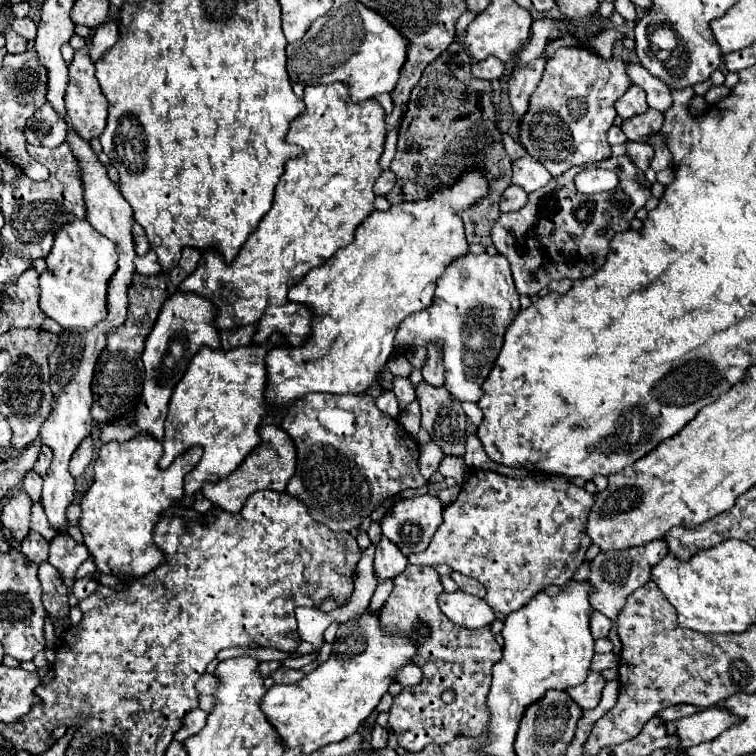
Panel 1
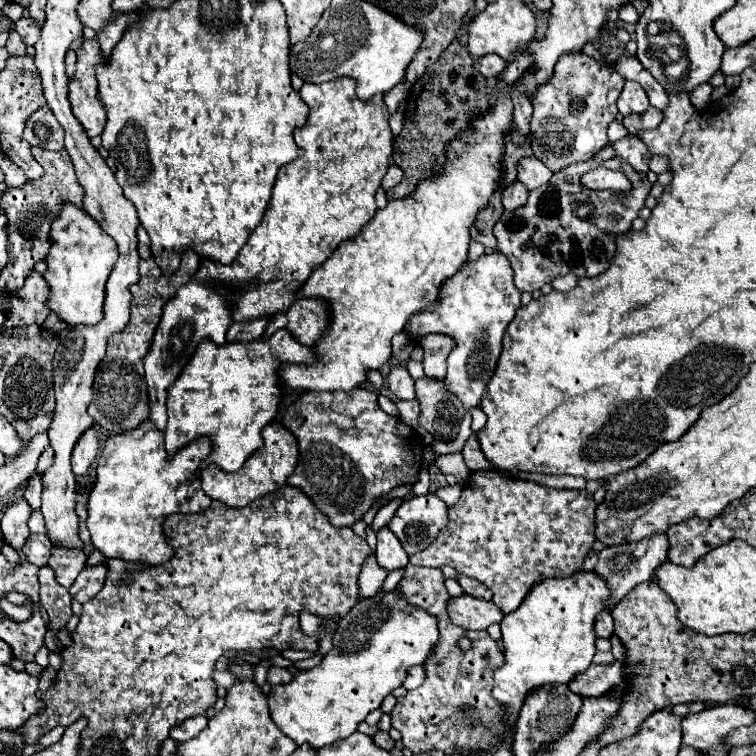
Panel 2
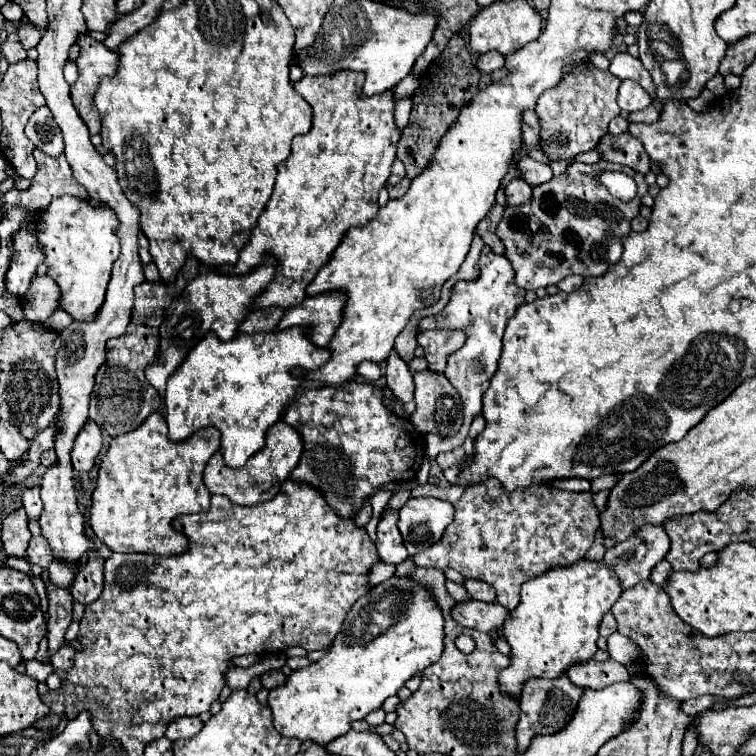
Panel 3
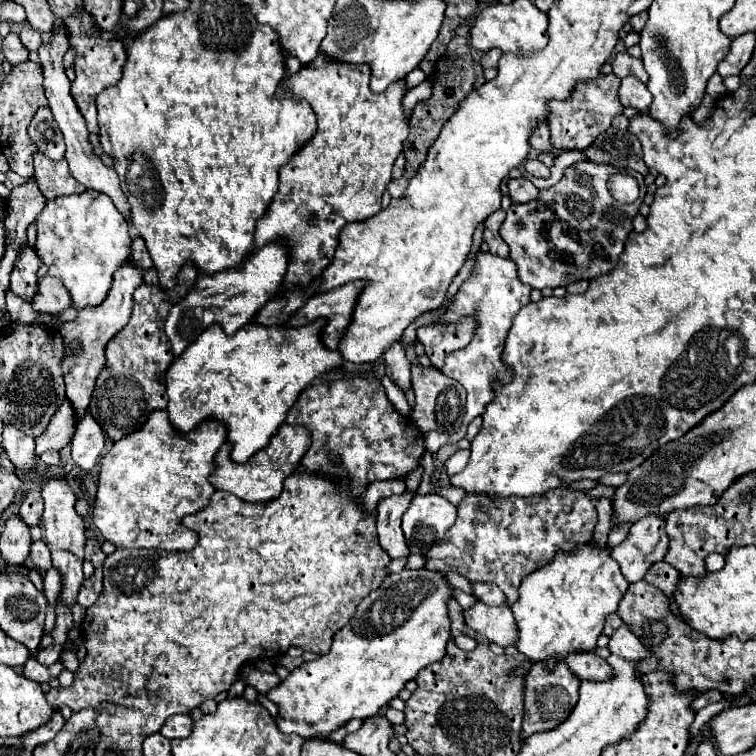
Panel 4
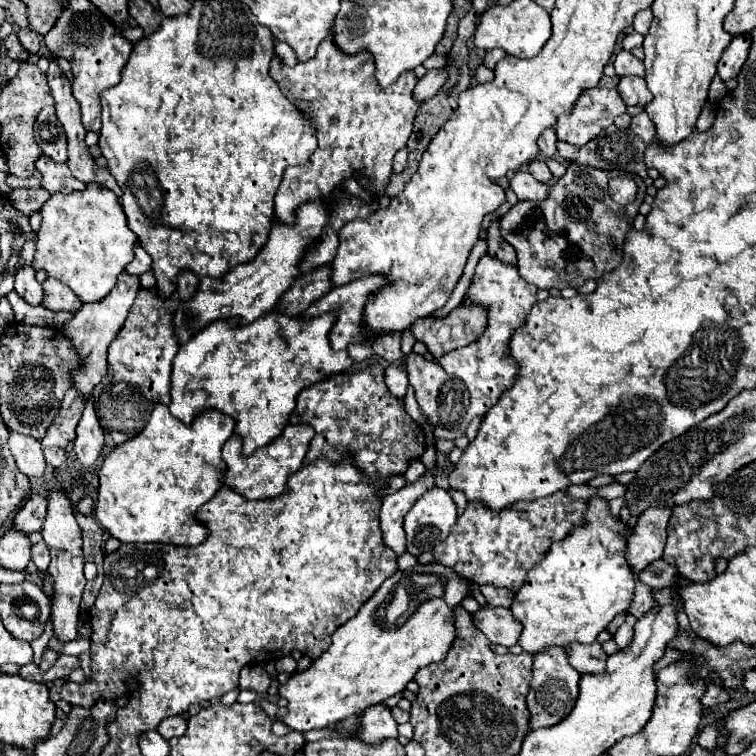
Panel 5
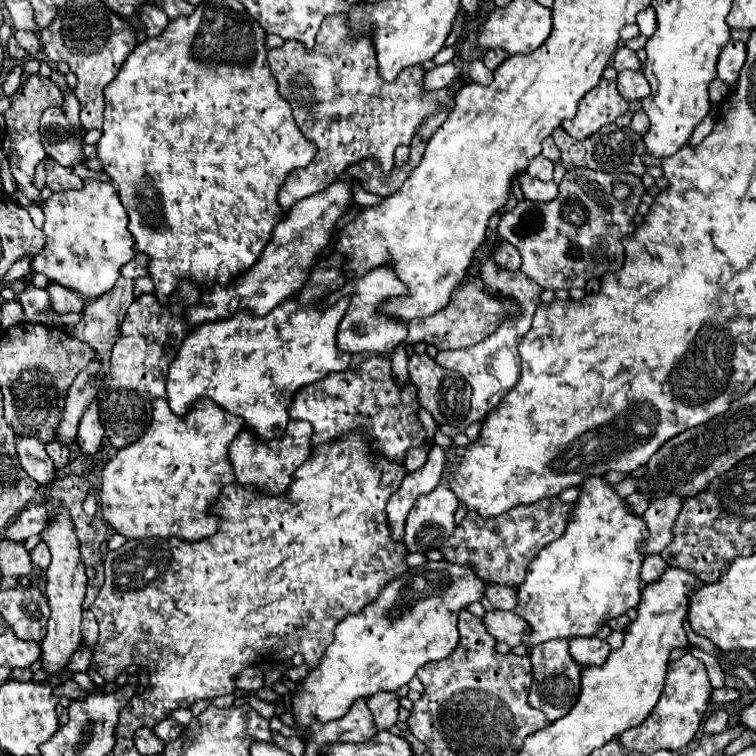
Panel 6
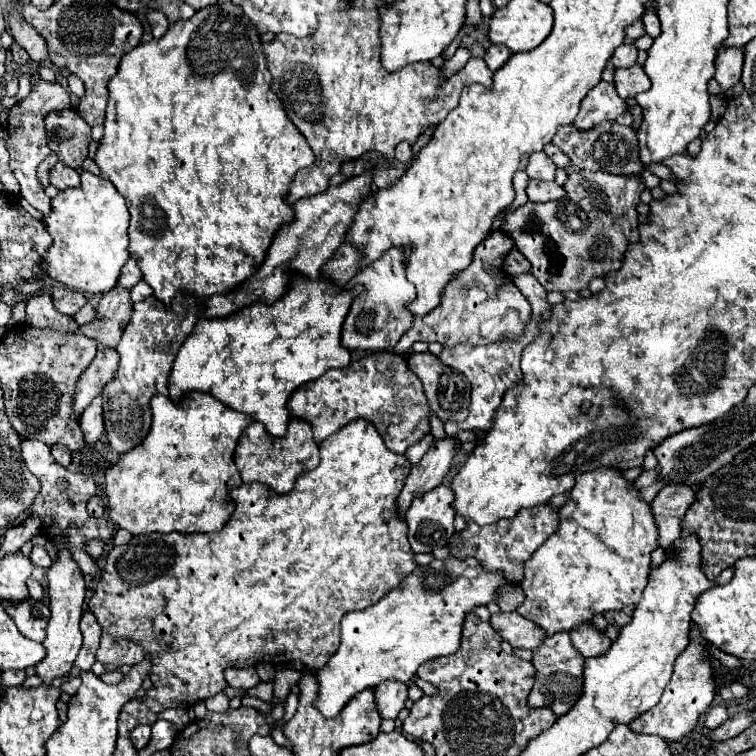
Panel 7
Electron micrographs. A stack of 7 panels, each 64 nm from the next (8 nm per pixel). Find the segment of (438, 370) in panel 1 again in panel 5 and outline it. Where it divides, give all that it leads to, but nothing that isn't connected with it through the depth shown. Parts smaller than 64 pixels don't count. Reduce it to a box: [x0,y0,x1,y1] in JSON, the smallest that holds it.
[410,304,486,360]

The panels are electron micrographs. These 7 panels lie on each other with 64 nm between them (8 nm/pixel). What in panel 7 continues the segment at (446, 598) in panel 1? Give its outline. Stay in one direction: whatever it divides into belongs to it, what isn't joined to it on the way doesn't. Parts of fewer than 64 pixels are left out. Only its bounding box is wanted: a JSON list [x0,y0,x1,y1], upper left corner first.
[490,612,544,650]

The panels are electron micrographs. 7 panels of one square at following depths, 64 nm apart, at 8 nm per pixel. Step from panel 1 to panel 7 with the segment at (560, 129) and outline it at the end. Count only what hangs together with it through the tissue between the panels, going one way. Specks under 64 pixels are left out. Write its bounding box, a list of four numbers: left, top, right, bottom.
[572,80,628,130]

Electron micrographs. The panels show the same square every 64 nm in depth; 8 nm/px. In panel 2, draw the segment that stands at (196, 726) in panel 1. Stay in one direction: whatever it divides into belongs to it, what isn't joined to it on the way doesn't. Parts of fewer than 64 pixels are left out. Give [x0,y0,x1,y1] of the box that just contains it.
[170,714,208,742]

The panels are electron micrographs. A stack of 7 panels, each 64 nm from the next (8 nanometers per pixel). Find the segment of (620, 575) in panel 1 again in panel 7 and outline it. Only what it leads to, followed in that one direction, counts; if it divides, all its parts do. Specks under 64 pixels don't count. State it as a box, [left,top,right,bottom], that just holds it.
[652,486,696,548]

